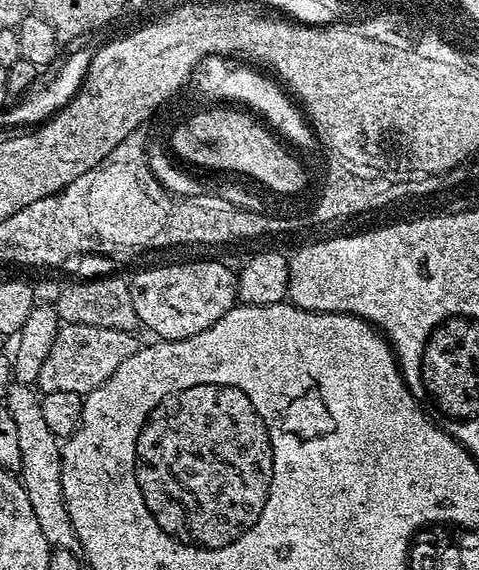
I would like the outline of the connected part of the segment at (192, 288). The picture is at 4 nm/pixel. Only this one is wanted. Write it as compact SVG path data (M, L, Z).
M177 262L174 266L153 266L150 270L141 270L134 278L131 278L131 296L135 300L135 312L137 313L137 321L142 327L146 326L151 333L157 334L158 339L174 342L175 340L183 340L195 336L199 332L203 332L207 328L211 328L211 324L215 324L226 314L228 310L232 310L238 305L237 297L237 275L234 267L224 266L221 262Z

